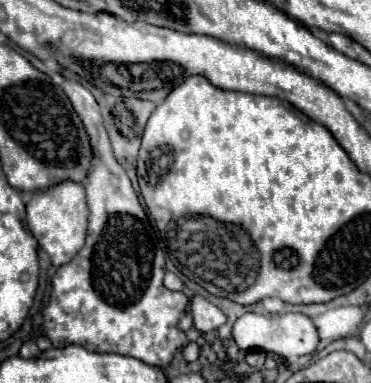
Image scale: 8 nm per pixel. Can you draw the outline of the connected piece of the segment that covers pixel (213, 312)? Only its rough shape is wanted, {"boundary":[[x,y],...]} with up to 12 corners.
{"boundary":[[202,296],[192,298],[196,330],[212,332],[226,322],[222,310]]}

